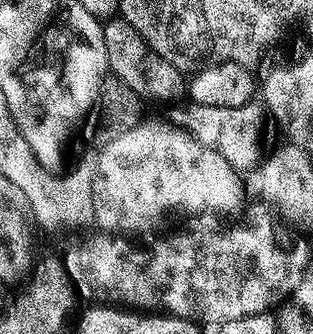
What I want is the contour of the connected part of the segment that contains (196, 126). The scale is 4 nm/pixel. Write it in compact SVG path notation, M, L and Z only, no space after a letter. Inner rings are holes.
M253 102L246 106L202 106L189 103L185 112L180 112L174 118L188 135L194 137L200 144L213 148L230 166L237 170L255 169L261 163L260 139L264 136L264 120L266 112L259 103Z

